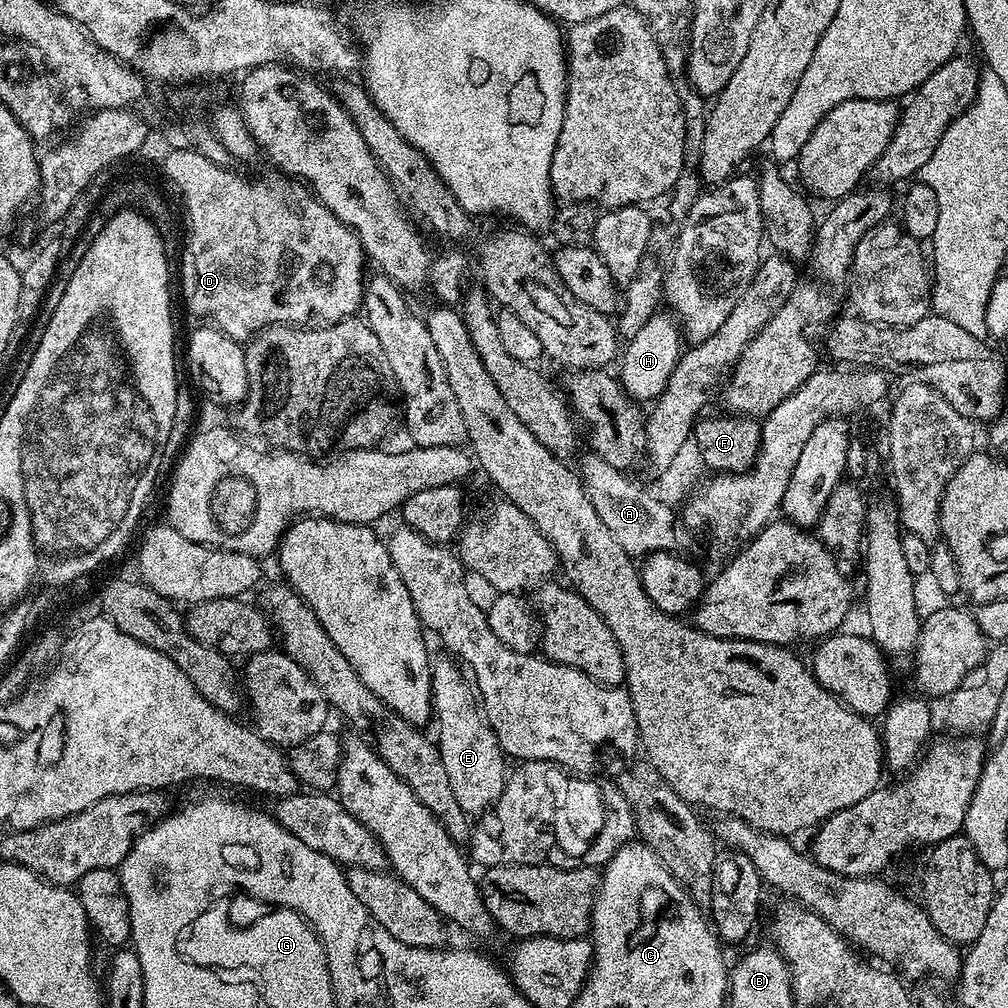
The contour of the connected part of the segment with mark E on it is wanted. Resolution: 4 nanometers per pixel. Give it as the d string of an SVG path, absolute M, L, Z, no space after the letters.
M444 656L438 657L437 660L435 657L430 664L432 710L434 724L440 727L438 747L442 766L446 766L450 790L454 790L454 802L458 802L465 814L483 814L502 794L506 779L506 757L494 730L488 725L478 693L465 669L455 659Z

